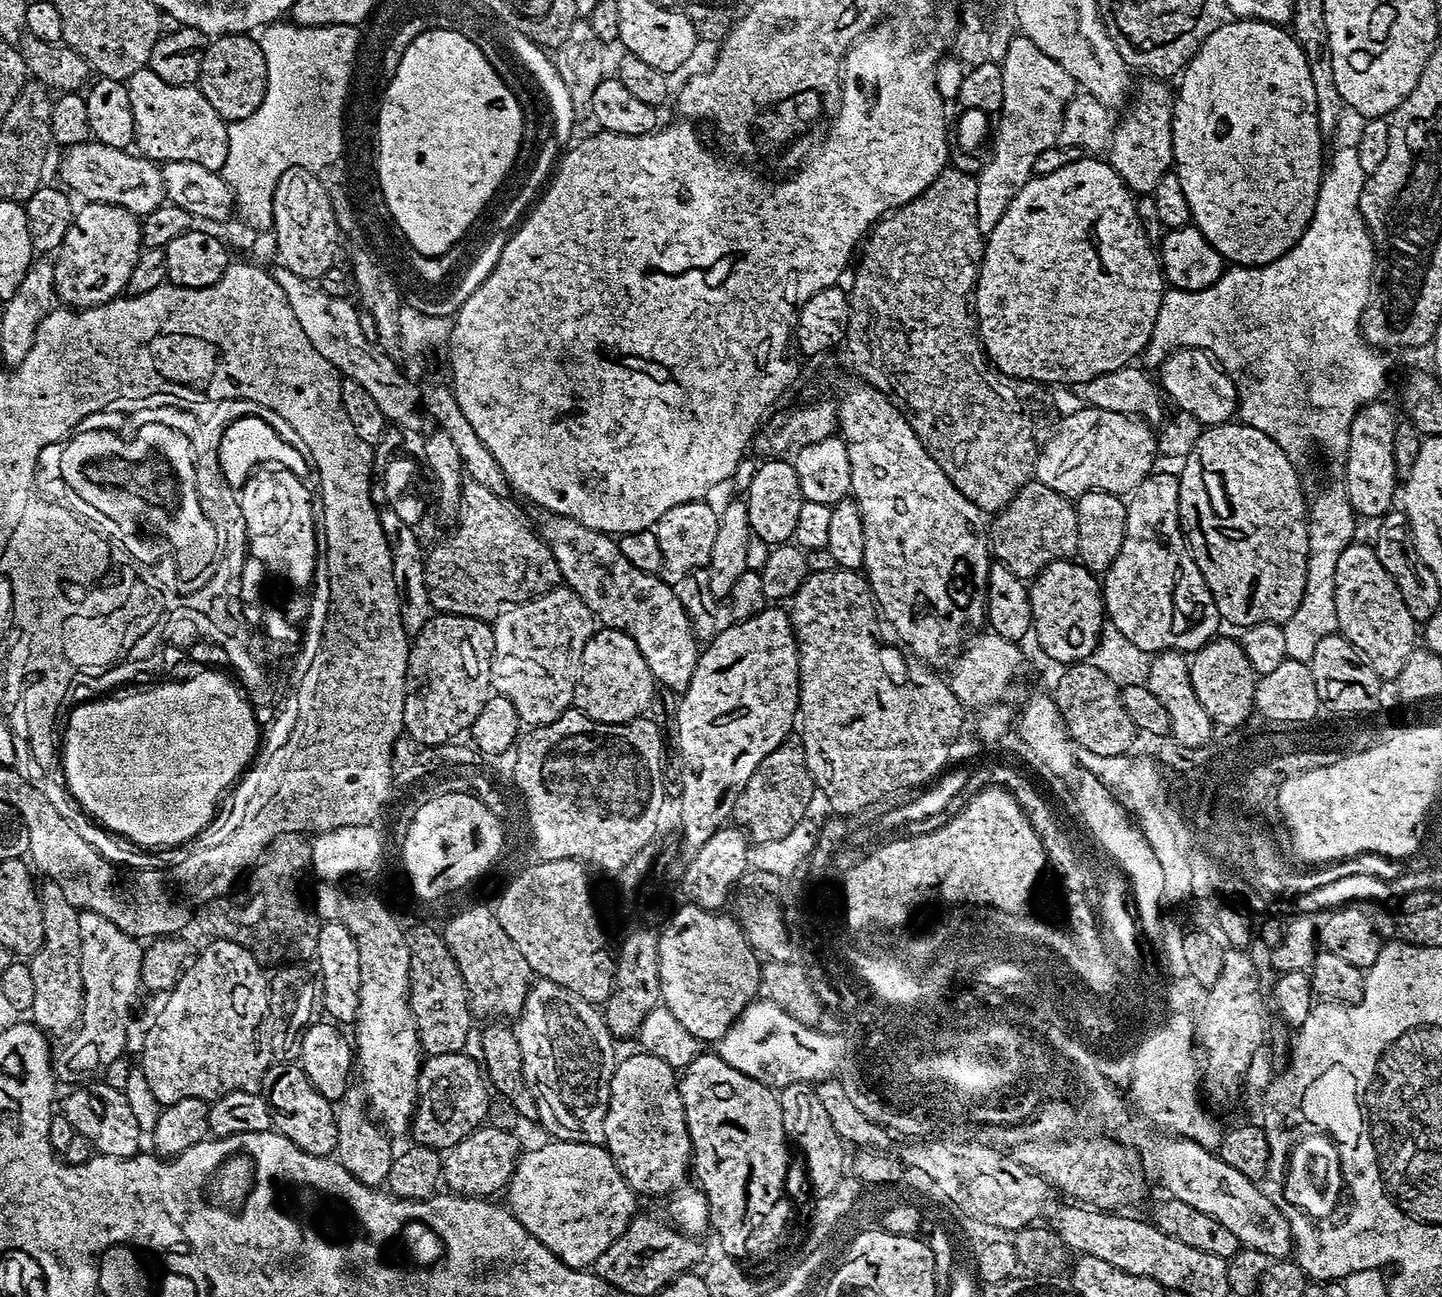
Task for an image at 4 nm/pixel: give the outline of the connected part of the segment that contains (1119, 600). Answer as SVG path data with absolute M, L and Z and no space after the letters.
M1153 471L1137 486L1127 501L1126 534L1118 558L1102 576L1104 611L1107 619L1118 626L1123 637L1138 646L1138 650L1149 654L1158 652L1182 652L1195 654L1222 628L1218 606L1194 562L1184 532L1180 529L1178 510L1179 479L1168 472Z

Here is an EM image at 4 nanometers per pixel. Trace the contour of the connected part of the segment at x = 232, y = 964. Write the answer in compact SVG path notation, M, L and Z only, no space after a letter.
M215 938L209 941L200 953L195 953L196 961L192 960L183 969L177 983L163 997L164 1005L144 1036L142 1075L148 1080L161 1106L182 1102L182 1098L202 1098L211 1102L231 1092L259 1089L264 1075L265 1080L269 1075L268 1067L273 1067L274 1064L272 1015L268 997L269 977L266 975L265 965L256 960L250 950L234 942Z

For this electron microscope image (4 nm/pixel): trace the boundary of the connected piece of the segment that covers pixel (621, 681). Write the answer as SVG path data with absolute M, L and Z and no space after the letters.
M601 627L592 633L586 650L582 650L582 670L576 683L575 707L599 724L625 724L631 720L641 719L652 704L652 695L657 695L658 684L652 672L647 668L646 660L639 652L638 646L626 633L617 629Z

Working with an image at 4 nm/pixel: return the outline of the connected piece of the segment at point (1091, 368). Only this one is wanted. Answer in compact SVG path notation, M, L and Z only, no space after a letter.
M1104 158L1069 159L1062 170L1054 170L1054 174L1045 176L1033 175L1031 180L1014 194L1010 206L1006 206L1006 214L998 221L998 226L987 233L984 245L984 259L980 262L980 274L976 278L974 289L974 311L976 323L980 330L980 342L984 351L997 372L1005 372L1016 380L1035 380L1038 384L1073 384L1079 386L1090 378L1098 378L1098 374L1110 374L1119 368L1127 368L1132 360L1143 353L1150 342L1150 334L1154 330L1154 322L1158 318L1158 306L1162 306L1162 298L1166 291L1164 273L1160 271L1160 257L1157 249L1146 238L1146 230L1142 230L1142 222L1138 222L1136 200L1128 191L1124 180L1112 169L1112 165Z

